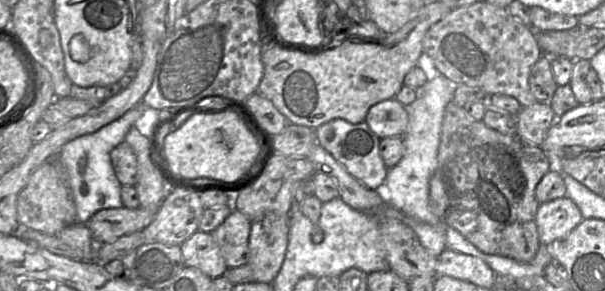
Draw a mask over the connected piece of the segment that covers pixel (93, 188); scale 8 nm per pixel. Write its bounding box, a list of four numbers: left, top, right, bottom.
[58,102,147,224]

